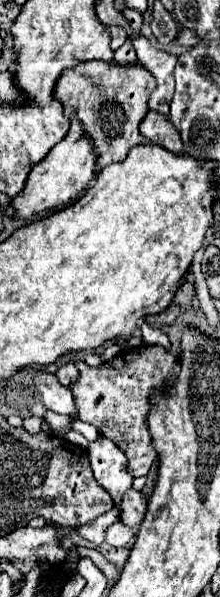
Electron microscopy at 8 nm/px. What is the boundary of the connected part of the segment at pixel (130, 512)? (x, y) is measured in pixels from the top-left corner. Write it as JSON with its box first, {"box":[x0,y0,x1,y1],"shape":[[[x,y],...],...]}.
{"box":[121,489,147,527],"shape":[[[129,489],[121,501],[121,521],[129,527],[139,526],[145,515],[145,507],[147,507],[147,499],[143,497],[143,493]]]}

